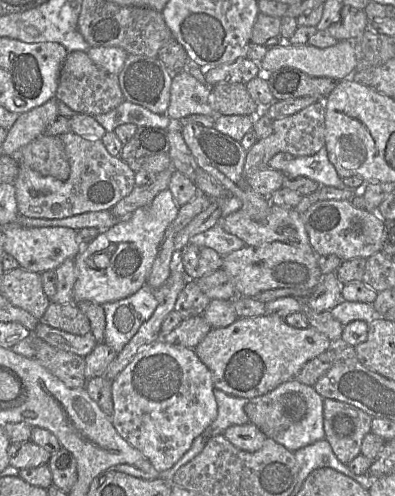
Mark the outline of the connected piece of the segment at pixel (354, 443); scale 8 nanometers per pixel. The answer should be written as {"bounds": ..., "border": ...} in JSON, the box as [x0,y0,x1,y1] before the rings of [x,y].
{"bounds":[324,399,373,464],"border":[[[333,399],[324,400],[324,431],[334,454],[344,464],[350,463],[361,453],[364,437],[371,432],[373,417],[363,410]]]}

